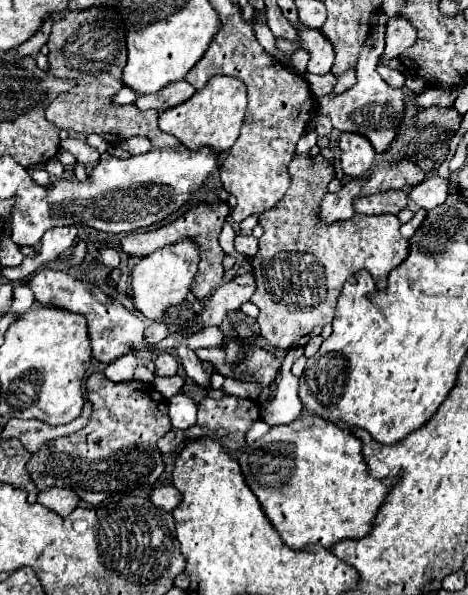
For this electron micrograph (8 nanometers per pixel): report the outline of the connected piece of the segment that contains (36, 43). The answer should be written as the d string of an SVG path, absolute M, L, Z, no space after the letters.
M51 17L45 18L36 35L33 35L29 40L17 47L16 51L18 56L36 56L40 52L41 47L47 43L53 22L54 21Z

